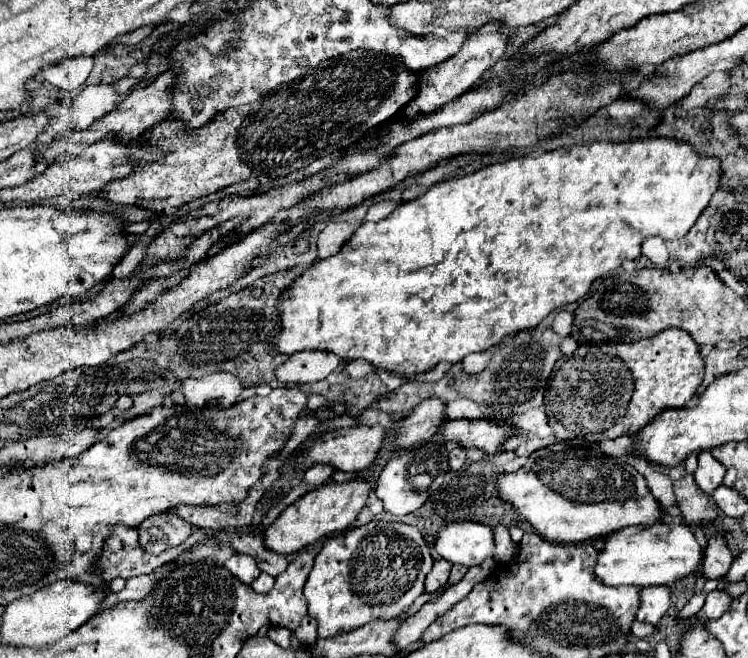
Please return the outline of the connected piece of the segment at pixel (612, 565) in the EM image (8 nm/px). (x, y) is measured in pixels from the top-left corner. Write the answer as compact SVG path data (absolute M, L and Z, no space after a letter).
M654 524L650 528L628 526L604 538L604 546L596 558L594 572L606 586L672 586L676 580L688 576L702 560L702 546L694 532L682 524Z

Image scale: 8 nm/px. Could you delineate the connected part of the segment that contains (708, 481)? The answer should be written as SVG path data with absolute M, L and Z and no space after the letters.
M702 452L694 478L696 478L696 484L710 496L722 484L724 468L718 460L714 460L714 456L710 452Z

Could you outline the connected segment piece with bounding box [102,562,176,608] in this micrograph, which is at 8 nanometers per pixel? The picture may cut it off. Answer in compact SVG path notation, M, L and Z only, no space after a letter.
M176 562L158 568L158 572L154 572L154 574L146 574L146 576L138 576L138 578L128 580L128 584L126 584L126 588L122 592L118 592L118 594L110 592L106 596L102 608L112 608L114 604L124 602L124 600L142 600L142 598L146 598L154 590L154 584L158 580L162 580L162 576L166 576L166 572L170 572L172 568L176 568Z

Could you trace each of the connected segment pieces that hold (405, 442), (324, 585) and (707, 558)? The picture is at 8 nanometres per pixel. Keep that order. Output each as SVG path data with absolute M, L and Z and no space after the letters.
M430 398L418 404L410 416L402 420L400 430L394 436L394 446L398 450L406 450L412 444L424 442L432 438L438 430L438 426L444 422L444 402Z
M372 520L324 542L304 584L308 614L318 622L318 636L352 632L370 620L390 620L422 592L434 556L418 528L402 522Z
M712 536L708 540L702 564L704 564L704 576L708 580L722 578L728 572L728 568L732 564L732 550L730 550L728 542L724 540L724 536Z

